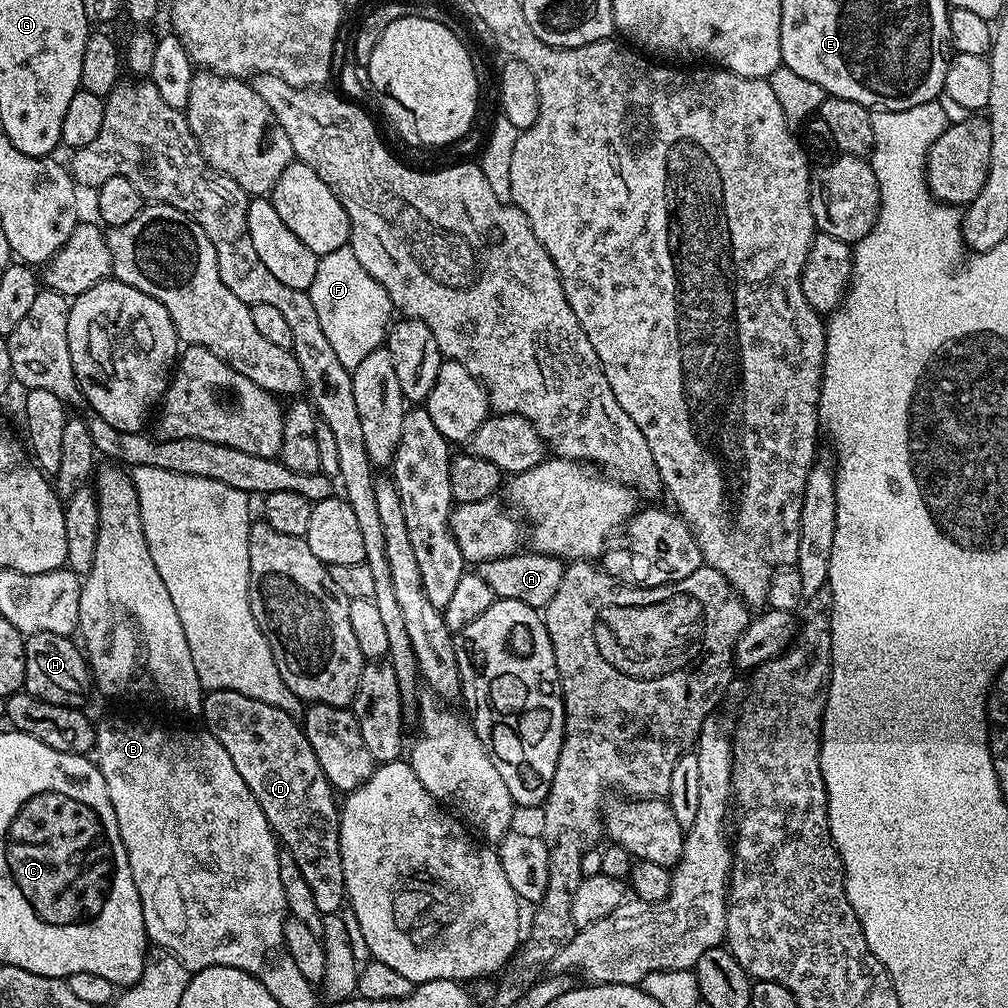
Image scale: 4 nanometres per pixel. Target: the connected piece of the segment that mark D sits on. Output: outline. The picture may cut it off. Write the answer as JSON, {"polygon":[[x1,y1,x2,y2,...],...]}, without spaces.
{"polygon":[[234,690,208,692,204,697,203,720,206,731,218,738,222,746,226,746,226,754,230,754,238,774,242,774,242,782,250,786,250,794,254,794,258,806,262,806,262,814,266,814,268,825,276,833,277,841,292,856,302,872,302,877,310,886,318,910,323,914,339,913,345,907,346,893,340,853,338,796,328,783,326,774,322,774,322,766,318,766,318,758,306,738,303,727,297,720,290,718,286,710,270,706,258,698,246,698,246,694,238,694]]}

